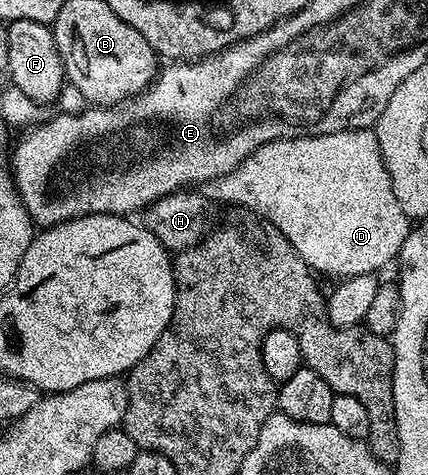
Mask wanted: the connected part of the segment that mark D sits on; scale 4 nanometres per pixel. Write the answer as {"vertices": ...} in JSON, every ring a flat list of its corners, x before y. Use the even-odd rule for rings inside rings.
{"vertices":[[351,127,348,131,326,135,301,135,297,139,276,139,263,144,248,155,237,168,211,183,214,200,234,203,254,211,254,216,275,225,287,241,303,257,314,272,348,277,370,275,380,267,396,260,401,254,403,241,411,230,411,221,395,201,391,177,381,156,376,130,368,127]]}

